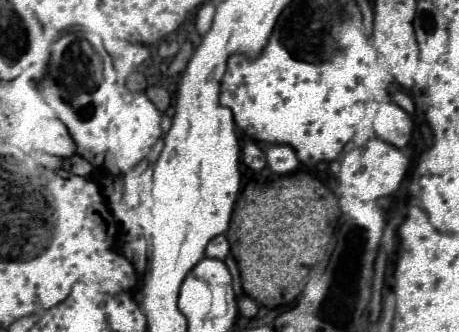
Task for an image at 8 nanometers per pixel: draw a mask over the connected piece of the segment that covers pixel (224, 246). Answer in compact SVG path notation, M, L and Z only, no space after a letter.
M218 235L218 237L214 237L210 243L208 243L208 247L206 247L206 255L208 257L214 257L214 259L226 259L228 257L228 253L230 253L230 245L228 245L228 241L226 241L226 237L224 235Z

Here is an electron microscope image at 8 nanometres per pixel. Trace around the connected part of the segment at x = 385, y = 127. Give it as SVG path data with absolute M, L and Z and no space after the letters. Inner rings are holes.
M392 101L382 103L380 111L374 117L374 127L380 139L384 139L386 143L398 149L408 147L412 139L412 119L402 107L398 107Z

